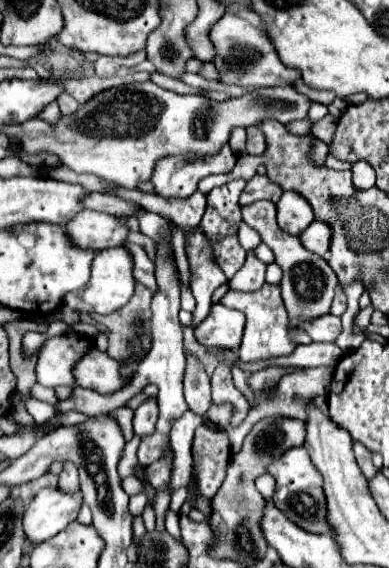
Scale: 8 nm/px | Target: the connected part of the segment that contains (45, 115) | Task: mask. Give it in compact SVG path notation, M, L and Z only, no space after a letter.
M52 101L52 103L48 103L48 105L44 107L44 111L40 111L36 117L38 117L38 119L44 119L48 125L56 125L56 123L62 119L62 113L60 113L58 103Z

